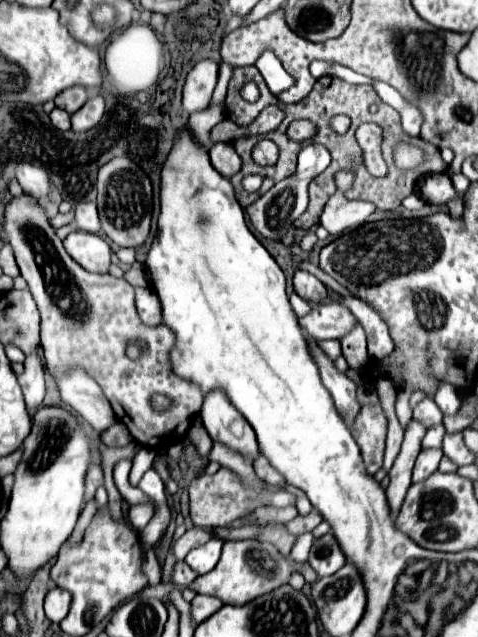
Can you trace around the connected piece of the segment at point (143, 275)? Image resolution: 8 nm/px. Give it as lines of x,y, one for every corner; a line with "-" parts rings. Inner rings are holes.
135,262
135,264
131,266
131,270
125,274
125,280
127,280
129,284
133,284
133,286
147,286
147,282
151,280
147,264

